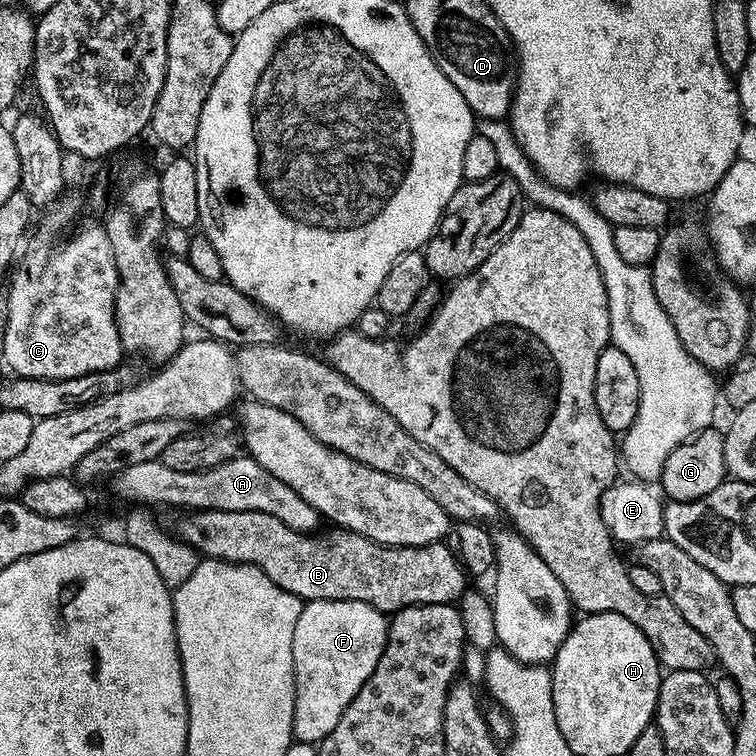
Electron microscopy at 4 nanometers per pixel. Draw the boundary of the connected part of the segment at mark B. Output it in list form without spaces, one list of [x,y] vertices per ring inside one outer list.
[[[230,510],[219,512],[189,511],[174,527],[175,535],[185,544],[195,548],[201,557],[209,560],[225,560],[231,564],[250,563],[258,566],[270,582],[282,586],[290,594],[307,602],[310,600],[353,600],[366,602],[379,612],[391,614],[415,604],[456,604],[466,591],[464,567],[454,558],[447,543],[427,544],[417,548],[389,548],[357,532],[333,527],[325,536],[299,532],[286,522],[278,522],[274,514],[262,514],[254,510]]]

